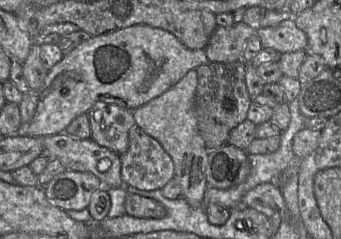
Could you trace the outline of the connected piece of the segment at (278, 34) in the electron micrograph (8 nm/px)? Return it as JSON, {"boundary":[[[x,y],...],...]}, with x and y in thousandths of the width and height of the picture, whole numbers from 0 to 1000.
{"boundary":[[[853,75],[830,84],[812,109],[754,117],[751,151],[762,163],[771,201],[795,201],[824,226],[894,213],[900,197],[900,146]]]}

